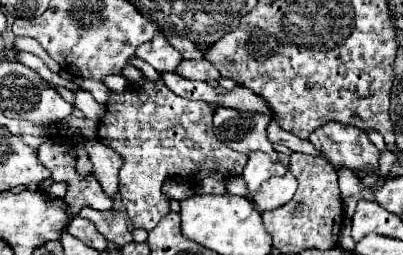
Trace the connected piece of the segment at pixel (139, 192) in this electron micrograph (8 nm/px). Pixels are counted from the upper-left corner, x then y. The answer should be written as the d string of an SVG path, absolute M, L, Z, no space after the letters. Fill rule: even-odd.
M164 82L134 84L124 94L109 95L106 114L98 124L98 138L104 146L122 156L120 166L120 196L128 210L134 228L148 230L148 218L158 220L158 204L162 206L160 186L166 178L178 176L184 182L200 182L216 172L216 160L224 160L226 176L240 176L246 164L244 154L236 154L224 146L212 130L212 108L200 100L186 100L176 96ZM158 100L166 100L158 102Z

